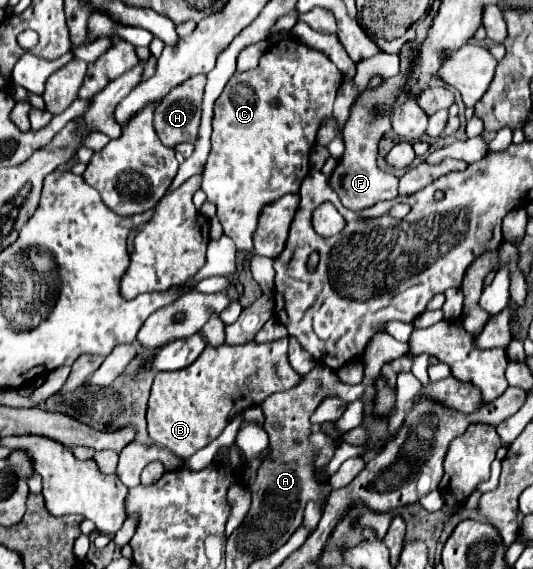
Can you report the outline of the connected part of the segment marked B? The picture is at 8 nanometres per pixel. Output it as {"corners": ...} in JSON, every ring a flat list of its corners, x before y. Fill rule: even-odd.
{"corners":[[286,338,242,346,208,346,186,368,176,372,158,372,148,400,148,436,166,446,182,462,210,444,234,420,236,414,254,406,250,392,256,392,256,404,262,404,274,392,284,392,300,382,288,362]]}

